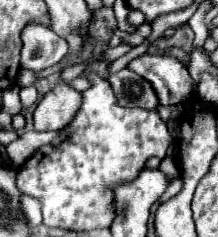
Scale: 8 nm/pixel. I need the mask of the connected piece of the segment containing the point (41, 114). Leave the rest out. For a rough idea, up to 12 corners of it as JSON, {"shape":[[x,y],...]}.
{"shape":[[52,88],[34,110],[34,130],[62,130],[80,92]]}

